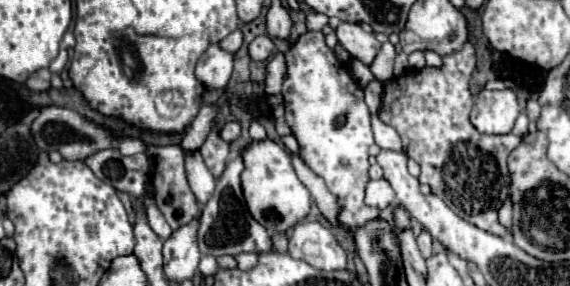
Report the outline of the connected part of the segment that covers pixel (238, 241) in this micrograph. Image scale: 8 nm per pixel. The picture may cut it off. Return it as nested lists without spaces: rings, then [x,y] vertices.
[[[240,155],[228,163],[224,175],[216,181],[216,191],[210,197],[210,201],[206,203],[206,207],[200,213],[198,219],[198,249],[202,255],[240,255],[240,253],[268,253],[272,249],[272,239],[266,233],[266,229],[254,221],[254,217],[250,215],[246,201],[242,197],[242,189],[240,189],[240,173],[244,169],[244,163],[240,159]]]

